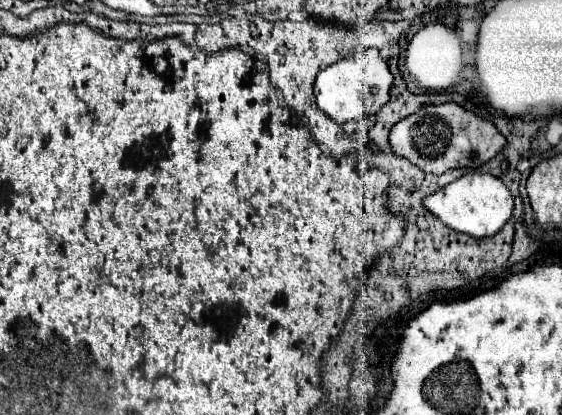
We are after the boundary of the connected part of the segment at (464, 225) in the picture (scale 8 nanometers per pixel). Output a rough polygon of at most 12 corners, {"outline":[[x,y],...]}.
{"outline":[[467,173],[425,197],[453,231],[493,237],[513,195],[493,175]]}

